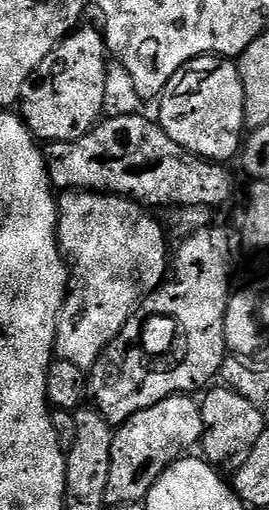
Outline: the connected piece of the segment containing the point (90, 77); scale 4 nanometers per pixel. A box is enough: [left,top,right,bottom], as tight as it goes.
[18,27,109,144]

